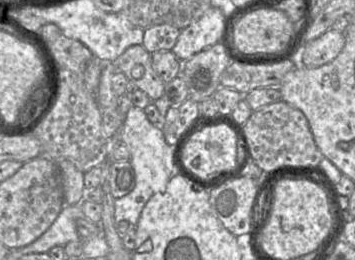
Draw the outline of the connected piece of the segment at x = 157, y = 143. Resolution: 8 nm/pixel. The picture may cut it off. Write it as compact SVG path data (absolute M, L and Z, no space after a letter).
M131 107L126 114L120 134L122 140L130 151L130 163L135 173L135 186L127 195L115 199L115 222L127 221L133 226L139 221L141 212L148 200L161 191L170 178L177 174L172 161L172 148L165 141L162 130L152 124L144 112L144 109Z

